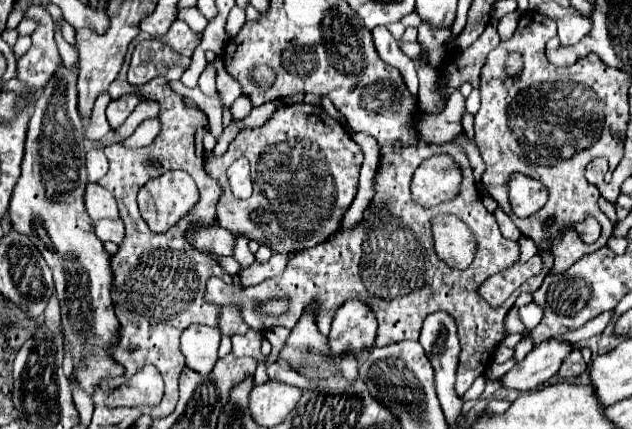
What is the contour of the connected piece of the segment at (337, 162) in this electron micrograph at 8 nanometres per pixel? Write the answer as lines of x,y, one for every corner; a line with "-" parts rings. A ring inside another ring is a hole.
297,103
279,107
261,127
239,131
237,137
229,143
229,149
223,157
207,157
205,171
221,185
223,191
217,203
217,221
221,227
229,229
231,233
243,231
243,235
247,235
249,239
265,243
277,253
291,253
323,243
329,235
339,231
341,219
357,191
361,161
363,153
359,145
323,107
311,107
309,111
305,111
305,103
-
241,155
251,161
253,197
249,197
247,201
229,197
229,185
225,177
229,165

